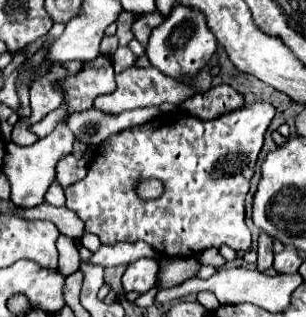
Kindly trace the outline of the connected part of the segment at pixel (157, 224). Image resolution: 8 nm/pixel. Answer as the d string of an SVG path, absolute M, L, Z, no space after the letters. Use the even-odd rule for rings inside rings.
M255 101L209 121L177 111L161 115L151 125L123 129L99 143L87 167L87 175L65 189L67 209L81 217L85 233L95 233L105 245L121 241L135 243L141 239L167 257L197 257L201 251L221 245L245 253L251 247L251 231L245 225L245 197L249 193L257 155L263 147L263 135L273 117L275 107L271 103ZM139 175L161 179L165 193L159 199L137 197L133 183Z

